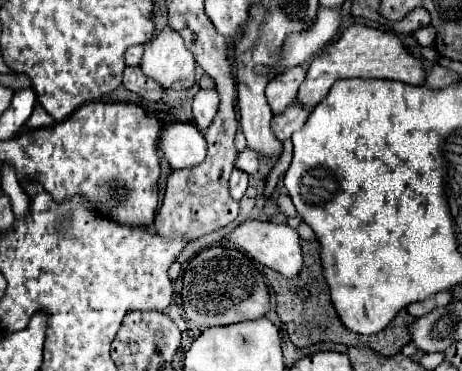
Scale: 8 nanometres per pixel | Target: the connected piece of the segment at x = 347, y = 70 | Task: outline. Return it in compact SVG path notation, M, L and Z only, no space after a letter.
M351 25L347 27L341 37L329 43L309 65L307 77L299 89L297 101L315 107L331 89L337 79L351 79L351 77L375 77L375 79L393 79L411 85L425 85L425 67L419 57L407 51L407 47L399 41L395 33L381 31L367 25Z

